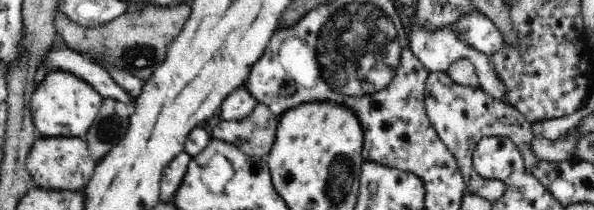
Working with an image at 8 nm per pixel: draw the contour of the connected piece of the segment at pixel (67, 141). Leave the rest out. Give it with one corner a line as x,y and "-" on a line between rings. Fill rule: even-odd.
38,135
27,154
26,168
34,179
35,186
55,191
79,191
92,178
97,163
91,159
88,145
83,137
52,138

